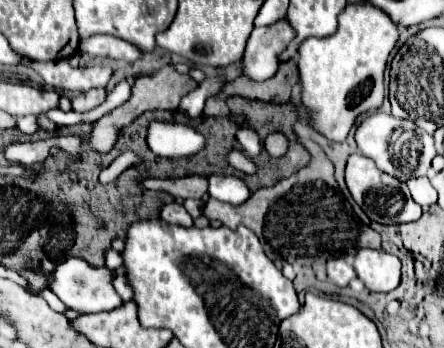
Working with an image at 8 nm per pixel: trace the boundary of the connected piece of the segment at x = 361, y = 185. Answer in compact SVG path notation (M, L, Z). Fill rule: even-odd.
M352 154L346 164L346 184L356 200L356 204L368 214L370 220L380 224L402 224L402 222L414 222L422 216L420 204L416 204L408 192L406 182L400 182L392 178L390 174L384 174L374 166L370 158L364 158L362 154Z

